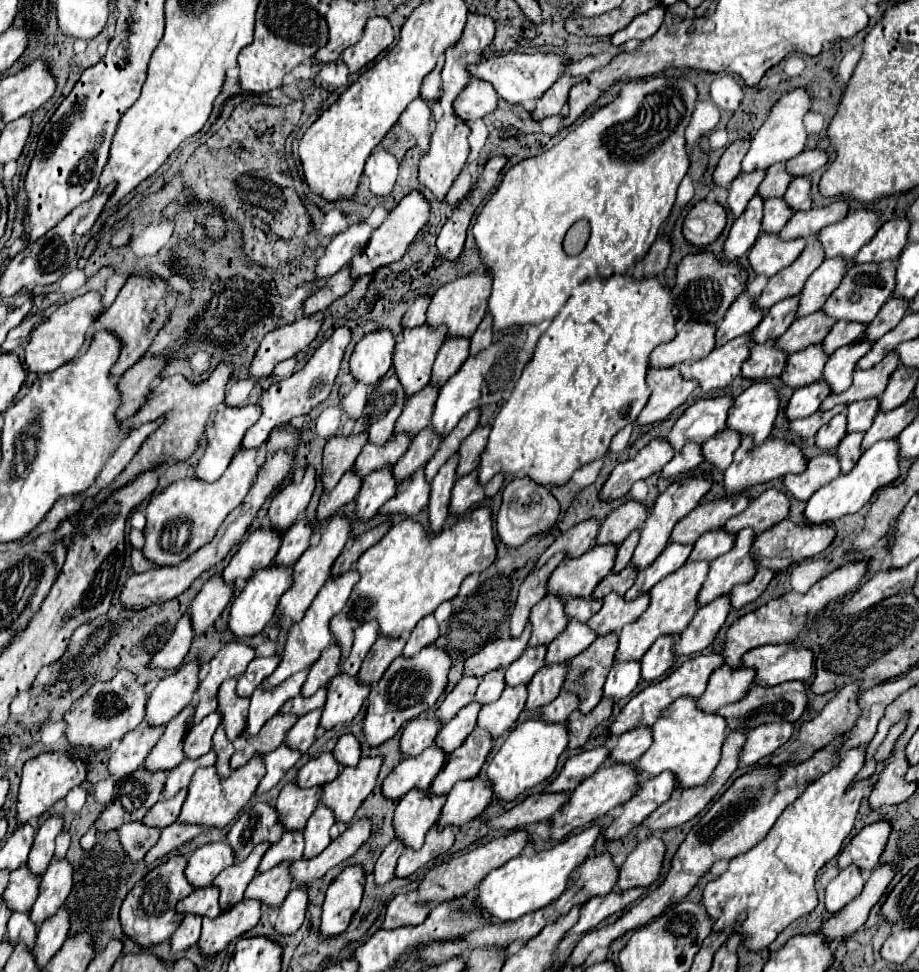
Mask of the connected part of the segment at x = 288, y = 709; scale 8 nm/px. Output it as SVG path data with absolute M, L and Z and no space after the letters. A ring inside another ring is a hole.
M319 688L313 696L309 698L303 698L303 696L295 696L293 700L287 700L283 706L281 706L281 714L293 714L293 716L303 716L303 714L309 714L311 710L317 710L325 704L325 694L327 694L327 688Z

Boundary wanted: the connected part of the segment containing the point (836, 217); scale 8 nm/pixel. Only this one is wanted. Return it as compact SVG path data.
M833 202L825 208L813 208L807 212L795 212L789 224L779 232L781 240L797 240L797 238L809 238L817 234L821 228L835 224L843 220L847 214L845 202Z

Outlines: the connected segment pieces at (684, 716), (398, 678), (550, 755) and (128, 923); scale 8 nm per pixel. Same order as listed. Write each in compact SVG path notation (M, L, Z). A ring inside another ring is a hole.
M685 696L675 700L667 710L663 710L661 718L651 726L651 730L653 746L645 752L645 756L639 758L637 770L649 776L657 776L663 770L671 770L677 776L681 788L691 788L705 784L713 774L713 768L717 768L725 742L727 720L719 714L701 712L701 708L697 708L697 698Z
M425 646L413 658L395 658L383 678L373 684L369 694L369 706L363 720L363 734L371 746L379 746L385 740L393 738L405 722L411 722L419 714L431 710L447 686L447 672L451 668L451 660L447 652L437 646Z
M527 720L519 724L487 766L487 780L491 782L493 796L503 802L513 802L525 790L547 780L555 772L559 754L567 748L567 742L567 724L547 724L543 720Z
M173 856L169 862L153 868L143 880L139 880L123 900L123 906L121 906L123 932L141 948L153 948L155 944L169 940L171 934L181 924L183 916L175 912L175 904L183 896L189 896L189 892L193 892L183 870L185 870L185 860L179 856Z

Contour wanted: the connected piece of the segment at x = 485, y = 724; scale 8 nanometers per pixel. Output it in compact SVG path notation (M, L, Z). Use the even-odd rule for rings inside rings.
M525 686L505 688L497 702L481 708L477 726L483 728L485 732L489 732L493 738L503 736L515 724L517 716L525 708L525 700L527 700Z

